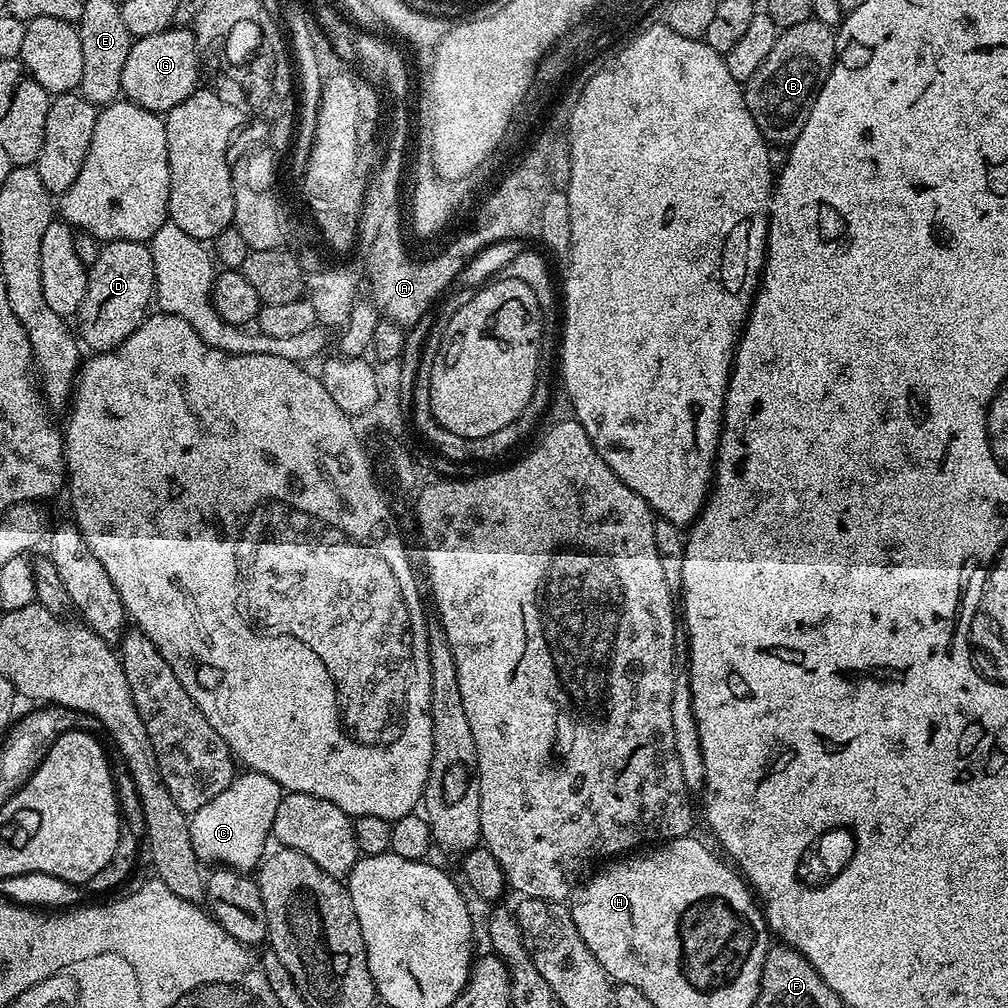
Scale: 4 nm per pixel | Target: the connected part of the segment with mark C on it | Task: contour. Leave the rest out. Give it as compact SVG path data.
M241 771L222 794L210 798L206 806L191 813L188 830L197 860L213 860L213 865L237 870L255 869L269 847L281 795L281 786L274 778L261 772Z

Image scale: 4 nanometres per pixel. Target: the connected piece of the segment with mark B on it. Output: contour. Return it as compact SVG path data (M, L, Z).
M814 19L783 29L766 62L743 85L746 106L769 145L790 146L806 130L806 118L836 64L836 37L833 29Z

